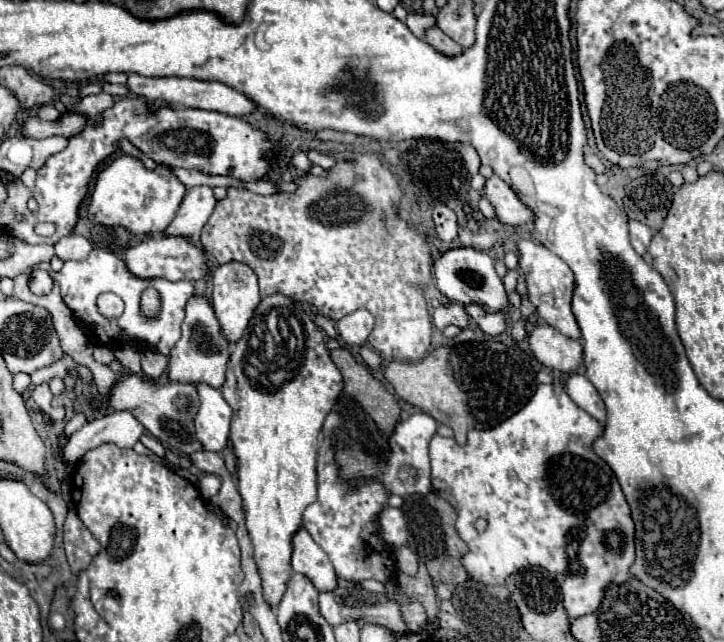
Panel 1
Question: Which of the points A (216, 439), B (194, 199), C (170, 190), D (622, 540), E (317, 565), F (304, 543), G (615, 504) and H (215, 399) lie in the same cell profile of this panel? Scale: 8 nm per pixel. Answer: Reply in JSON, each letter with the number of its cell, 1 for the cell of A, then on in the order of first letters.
{"A":1,"B":2,"C":3,"D":4,"E":5,"F":5,"G":4,"H":1}

